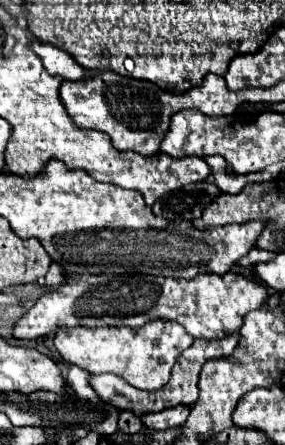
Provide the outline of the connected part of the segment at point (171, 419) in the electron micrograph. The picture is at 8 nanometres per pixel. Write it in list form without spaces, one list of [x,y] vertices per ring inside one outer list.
[[[177,405],[177,407],[171,407],[171,409],[165,409],[165,411],[159,411],[159,413],[147,413],[147,415],[141,415],[141,421],[149,427],[149,429],[169,429],[169,427],[175,427],[175,425],[183,425],[187,421],[187,415],[189,415],[189,407],[187,405]]]

